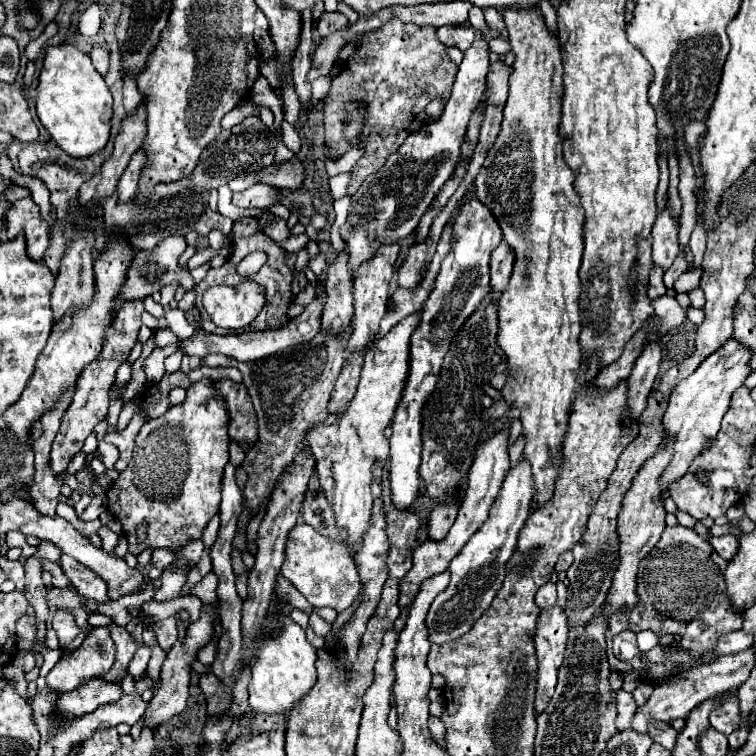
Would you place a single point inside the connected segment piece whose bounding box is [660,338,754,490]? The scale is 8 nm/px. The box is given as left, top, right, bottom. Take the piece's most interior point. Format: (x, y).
(697, 405)

